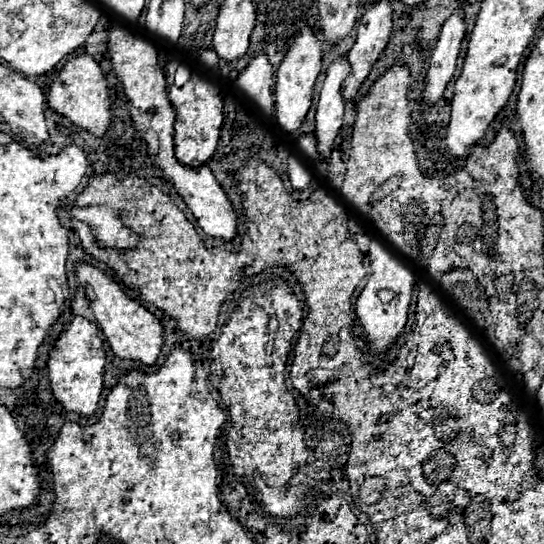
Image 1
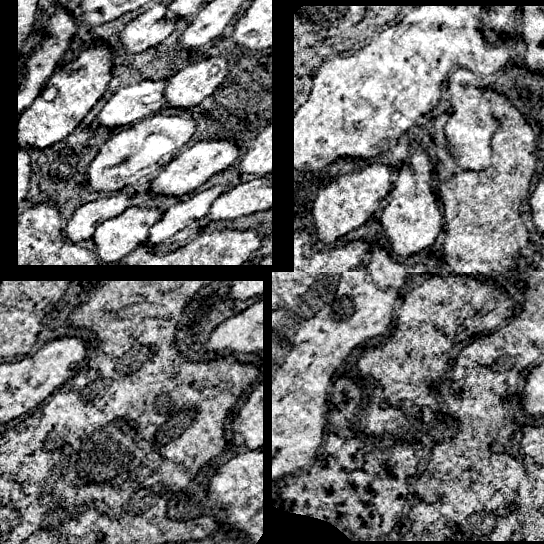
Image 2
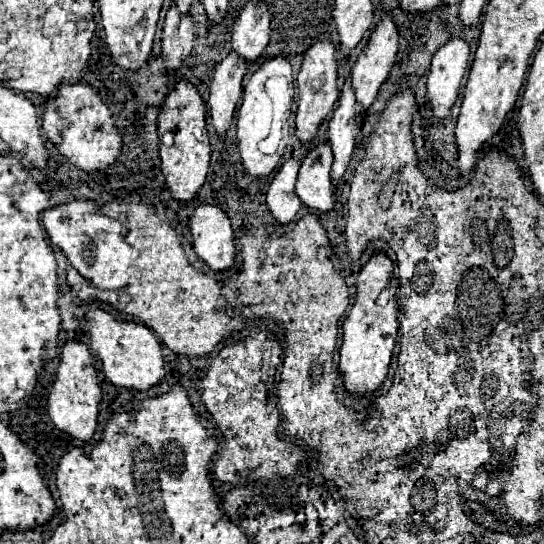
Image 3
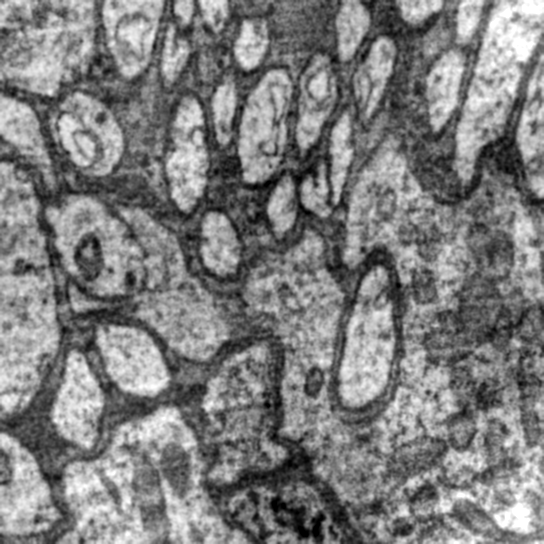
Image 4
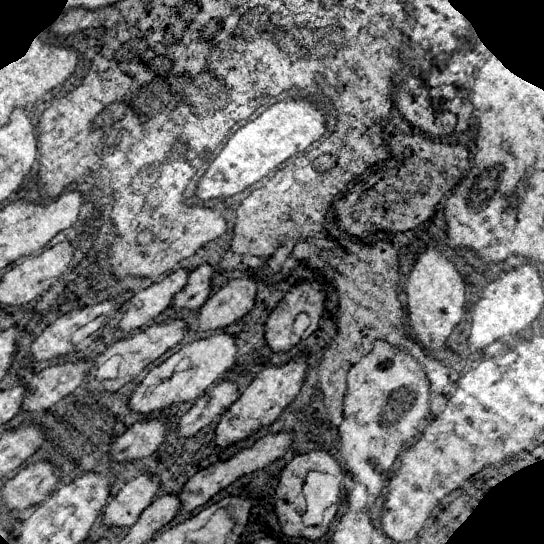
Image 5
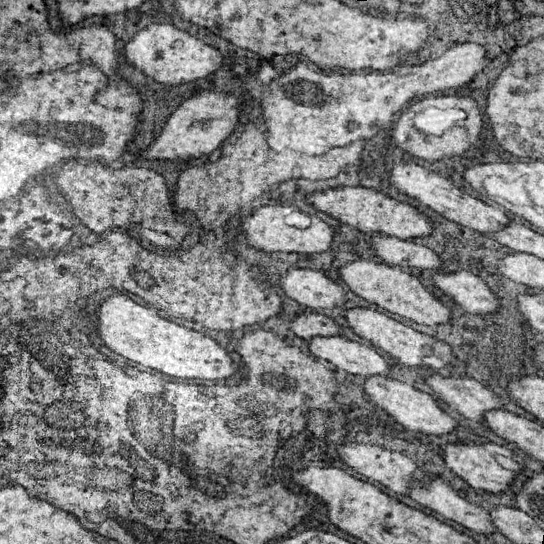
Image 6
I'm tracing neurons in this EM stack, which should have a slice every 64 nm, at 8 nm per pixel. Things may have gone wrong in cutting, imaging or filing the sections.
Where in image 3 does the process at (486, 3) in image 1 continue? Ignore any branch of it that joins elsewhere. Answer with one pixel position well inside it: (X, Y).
(520, 13)

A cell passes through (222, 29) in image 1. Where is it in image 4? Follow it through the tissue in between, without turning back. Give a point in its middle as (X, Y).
(251, 48)

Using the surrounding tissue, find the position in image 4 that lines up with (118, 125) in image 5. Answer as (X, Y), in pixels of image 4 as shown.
(485, 270)

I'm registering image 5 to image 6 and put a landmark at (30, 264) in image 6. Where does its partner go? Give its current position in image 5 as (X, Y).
(405, 69)

